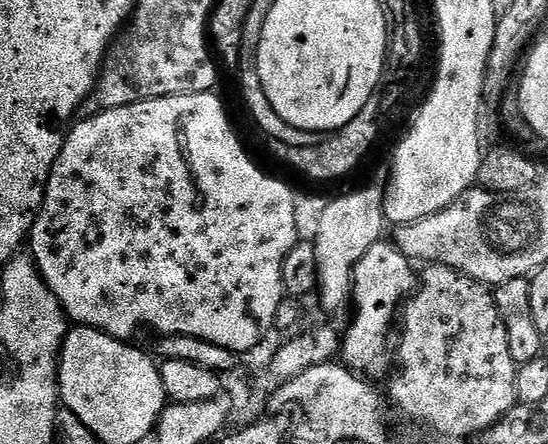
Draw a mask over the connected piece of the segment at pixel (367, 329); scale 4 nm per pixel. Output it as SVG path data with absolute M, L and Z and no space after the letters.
M379 242L371 246L368 254L364 254L364 258L360 258L354 268L352 304L358 307L358 313L350 329L341 337L340 360L350 371L359 374L382 372L389 364L391 367L391 355L389 358L386 354L386 335L393 324L395 327L396 313L404 298L409 297L416 287L415 265L398 249L397 243L386 243Z

